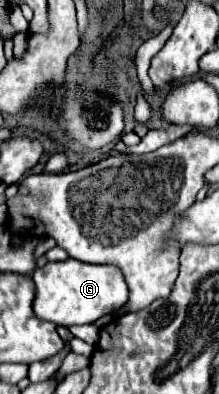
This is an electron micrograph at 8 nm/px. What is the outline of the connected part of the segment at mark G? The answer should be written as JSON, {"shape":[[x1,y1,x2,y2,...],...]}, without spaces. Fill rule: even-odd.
{"shape":[[73,258,63,262,47,262,43,268,35,270,33,282,37,296,33,310,41,320,51,320,57,326,73,324,93,324,101,316,115,314,129,298,127,282,123,282,123,272,109,264,85,264]]}

